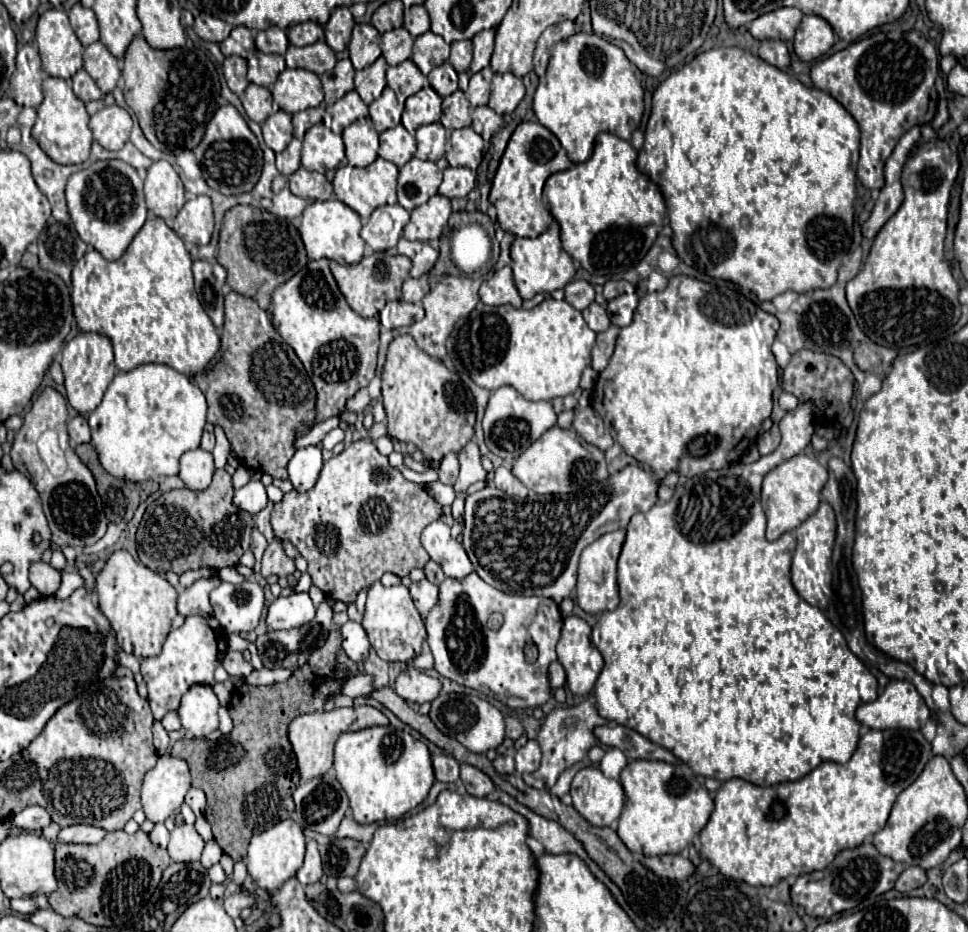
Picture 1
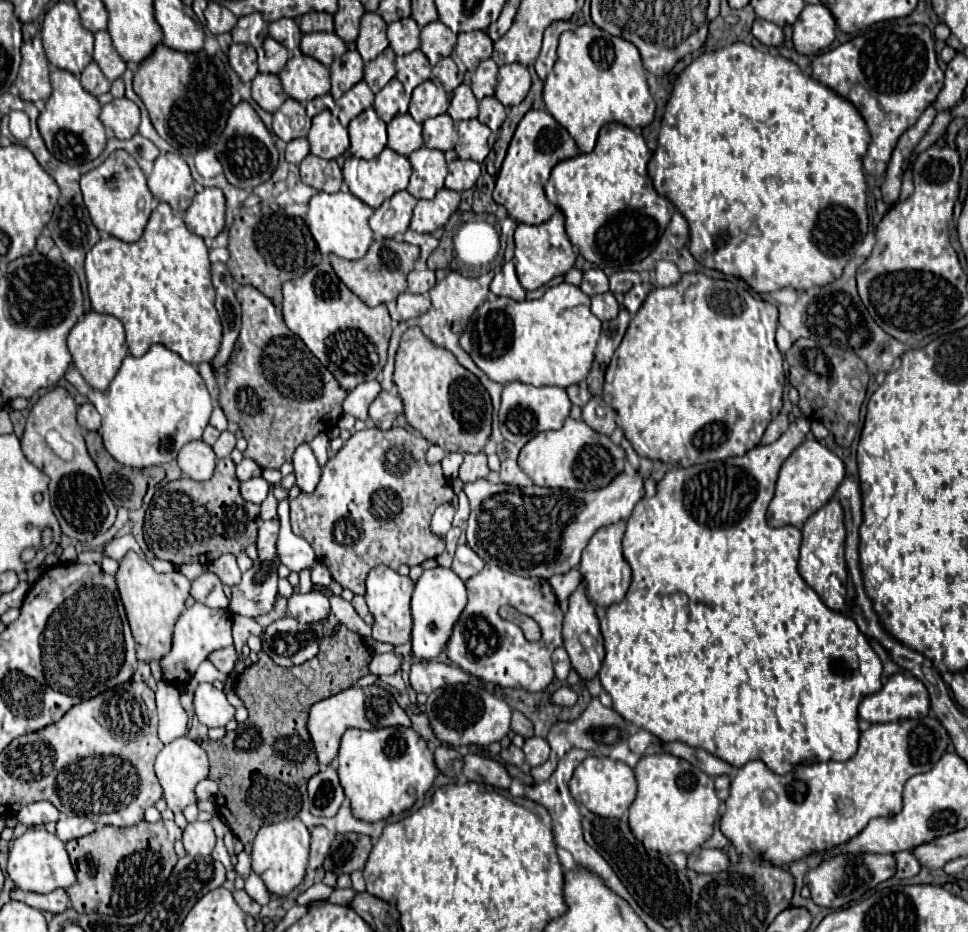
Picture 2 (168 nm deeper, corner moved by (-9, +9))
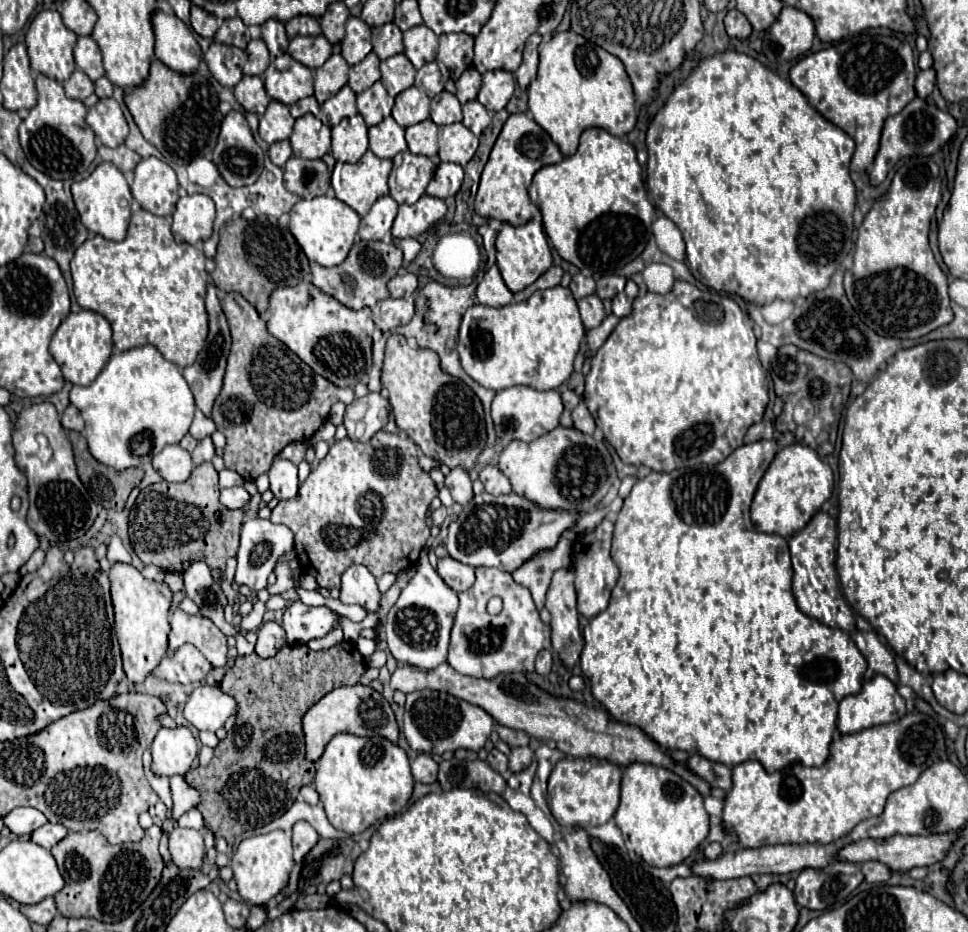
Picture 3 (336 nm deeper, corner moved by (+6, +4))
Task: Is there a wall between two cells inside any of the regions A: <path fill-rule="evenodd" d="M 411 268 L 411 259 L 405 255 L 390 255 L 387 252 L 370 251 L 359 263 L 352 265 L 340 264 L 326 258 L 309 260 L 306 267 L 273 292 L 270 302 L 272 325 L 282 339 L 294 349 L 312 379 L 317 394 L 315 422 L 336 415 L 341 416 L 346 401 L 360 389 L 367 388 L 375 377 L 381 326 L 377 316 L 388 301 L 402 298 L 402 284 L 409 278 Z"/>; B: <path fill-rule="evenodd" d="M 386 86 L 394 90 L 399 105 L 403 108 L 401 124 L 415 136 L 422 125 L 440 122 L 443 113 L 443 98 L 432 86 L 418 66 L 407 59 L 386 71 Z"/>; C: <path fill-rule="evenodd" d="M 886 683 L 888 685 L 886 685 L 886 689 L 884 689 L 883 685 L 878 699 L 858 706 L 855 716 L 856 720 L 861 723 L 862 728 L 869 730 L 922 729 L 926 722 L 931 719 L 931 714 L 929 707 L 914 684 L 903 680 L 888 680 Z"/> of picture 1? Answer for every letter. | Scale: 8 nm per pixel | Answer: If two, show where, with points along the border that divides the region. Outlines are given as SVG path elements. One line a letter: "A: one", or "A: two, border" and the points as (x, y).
A: two, border (330, 260), (328, 264), (329, 271), (347, 304), (362, 316), (376, 317)
B: two, border (426, 81), (414, 92), (402, 106)
C: one

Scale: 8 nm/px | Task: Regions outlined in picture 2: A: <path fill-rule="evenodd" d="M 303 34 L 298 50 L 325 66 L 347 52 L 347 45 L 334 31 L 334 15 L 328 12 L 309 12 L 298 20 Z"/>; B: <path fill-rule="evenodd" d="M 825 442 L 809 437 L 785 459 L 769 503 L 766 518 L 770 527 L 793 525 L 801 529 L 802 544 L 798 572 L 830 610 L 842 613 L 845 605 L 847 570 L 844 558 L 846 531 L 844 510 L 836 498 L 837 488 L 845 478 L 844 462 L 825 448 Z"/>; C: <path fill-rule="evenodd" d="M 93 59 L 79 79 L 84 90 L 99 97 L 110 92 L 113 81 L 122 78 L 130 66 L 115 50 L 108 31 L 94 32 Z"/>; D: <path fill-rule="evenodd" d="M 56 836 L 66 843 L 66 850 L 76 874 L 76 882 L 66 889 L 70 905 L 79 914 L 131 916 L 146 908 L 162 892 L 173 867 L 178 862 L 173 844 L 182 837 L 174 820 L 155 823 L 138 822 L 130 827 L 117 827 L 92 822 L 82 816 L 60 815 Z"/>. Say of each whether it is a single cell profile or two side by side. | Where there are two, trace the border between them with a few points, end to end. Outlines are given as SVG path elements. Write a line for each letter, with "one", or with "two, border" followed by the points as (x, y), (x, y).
A: two, border (333, 31), (311, 31), (303, 35)
B: two, border (834, 496), (817, 509), (802, 524), (801, 529)
C: two, border (94, 60), (100, 71), (111, 83)
D: two, border (99, 826), (90, 833), (70, 839), (66, 843)

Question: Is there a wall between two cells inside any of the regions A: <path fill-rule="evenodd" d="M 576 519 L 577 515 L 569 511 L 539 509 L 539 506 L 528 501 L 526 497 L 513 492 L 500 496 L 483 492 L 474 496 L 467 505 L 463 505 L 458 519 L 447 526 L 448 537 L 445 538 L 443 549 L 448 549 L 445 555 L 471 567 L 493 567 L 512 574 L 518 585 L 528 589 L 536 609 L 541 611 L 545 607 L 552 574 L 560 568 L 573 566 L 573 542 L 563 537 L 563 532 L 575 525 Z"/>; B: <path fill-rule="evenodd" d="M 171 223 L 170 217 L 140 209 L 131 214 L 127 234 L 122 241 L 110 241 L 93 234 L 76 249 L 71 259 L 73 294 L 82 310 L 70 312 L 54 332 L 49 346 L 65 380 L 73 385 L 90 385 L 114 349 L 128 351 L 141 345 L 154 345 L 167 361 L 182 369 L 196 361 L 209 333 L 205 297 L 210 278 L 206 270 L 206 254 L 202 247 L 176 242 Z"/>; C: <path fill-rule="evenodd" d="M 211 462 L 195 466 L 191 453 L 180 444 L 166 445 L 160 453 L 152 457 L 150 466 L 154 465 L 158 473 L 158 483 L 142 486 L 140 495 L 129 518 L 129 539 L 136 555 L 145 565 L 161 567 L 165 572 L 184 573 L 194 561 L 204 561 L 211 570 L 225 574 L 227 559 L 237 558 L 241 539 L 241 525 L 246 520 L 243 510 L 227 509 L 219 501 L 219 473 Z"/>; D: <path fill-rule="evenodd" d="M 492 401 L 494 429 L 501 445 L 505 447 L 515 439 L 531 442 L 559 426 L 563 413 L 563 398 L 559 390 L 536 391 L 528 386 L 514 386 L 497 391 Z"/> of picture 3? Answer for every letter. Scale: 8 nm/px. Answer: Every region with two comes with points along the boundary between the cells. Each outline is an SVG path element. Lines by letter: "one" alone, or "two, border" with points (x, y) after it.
A: two, border (562, 535), (554, 546), (538, 551), (510, 573)
B: two, border (82, 308), (95, 310), (109, 323), (112, 331), (112, 346), (114, 348)
C: two, border (194, 465), (185, 480), (174, 482), (158, 479)
D: one

